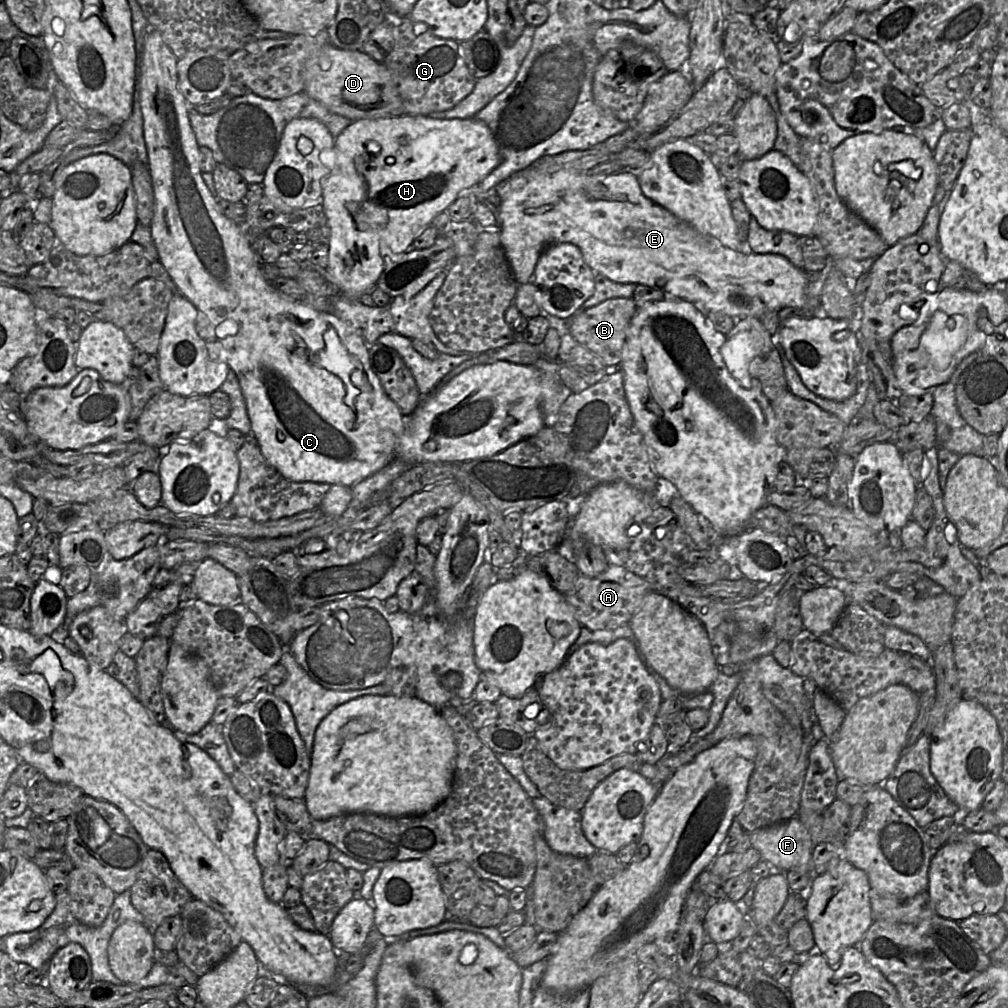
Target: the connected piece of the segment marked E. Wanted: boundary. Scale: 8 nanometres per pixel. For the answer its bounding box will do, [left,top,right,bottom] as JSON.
[495,166,809,318]

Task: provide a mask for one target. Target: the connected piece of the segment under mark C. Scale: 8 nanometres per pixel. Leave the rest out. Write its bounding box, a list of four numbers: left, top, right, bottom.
[140,29,406,487]

